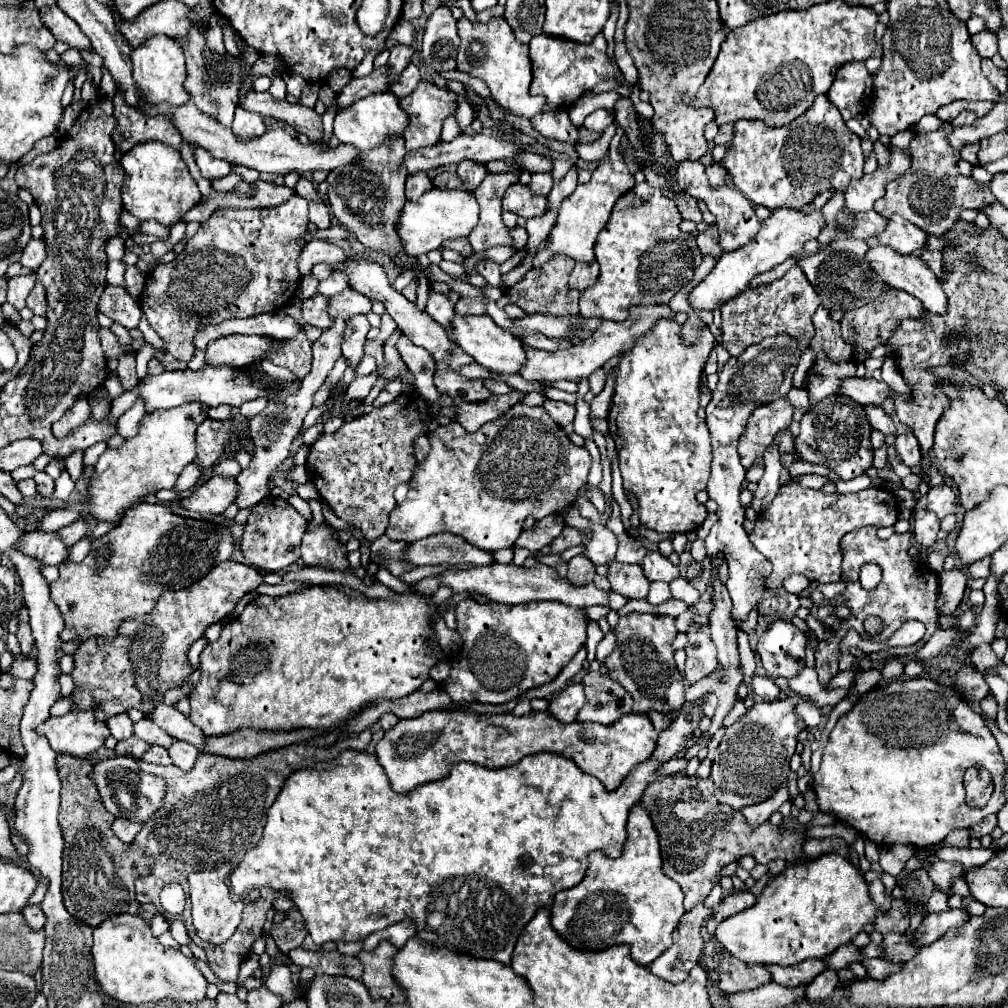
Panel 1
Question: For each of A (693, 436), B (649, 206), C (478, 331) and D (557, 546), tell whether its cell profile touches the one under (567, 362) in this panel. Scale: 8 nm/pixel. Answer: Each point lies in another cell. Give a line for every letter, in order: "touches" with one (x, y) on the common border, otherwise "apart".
A: touches (645, 333)
B: touches (631, 307)
C: touches (526, 360)
D: apart

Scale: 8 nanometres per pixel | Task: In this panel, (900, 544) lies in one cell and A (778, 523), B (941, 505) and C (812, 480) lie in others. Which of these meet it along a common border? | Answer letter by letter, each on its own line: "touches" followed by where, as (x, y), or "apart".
A: touches (840, 545)
B: apart
C: apart

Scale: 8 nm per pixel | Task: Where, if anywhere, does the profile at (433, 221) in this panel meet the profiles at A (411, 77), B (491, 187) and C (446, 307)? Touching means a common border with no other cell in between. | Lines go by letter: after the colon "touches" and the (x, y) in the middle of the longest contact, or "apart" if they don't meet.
A: apart
B: touches (478, 212)
C: apart

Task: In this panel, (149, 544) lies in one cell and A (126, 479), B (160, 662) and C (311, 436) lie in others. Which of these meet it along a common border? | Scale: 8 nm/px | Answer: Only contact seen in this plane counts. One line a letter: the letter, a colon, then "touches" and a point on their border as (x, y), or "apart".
A: touches (128, 511)
B: touches (155, 604)
C: apart

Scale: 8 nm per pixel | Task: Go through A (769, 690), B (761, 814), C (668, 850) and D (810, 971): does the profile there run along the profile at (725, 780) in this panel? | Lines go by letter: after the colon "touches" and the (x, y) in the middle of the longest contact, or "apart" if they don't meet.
A: touches (770, 700)
B: touches (764, 799)
C: touches (716, 797)
D: apart

